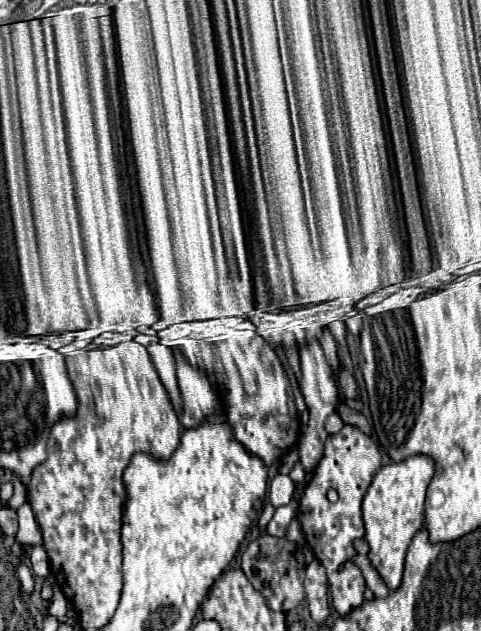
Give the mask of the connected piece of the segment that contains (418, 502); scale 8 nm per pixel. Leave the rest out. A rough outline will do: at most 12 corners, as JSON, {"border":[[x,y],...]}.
{"border":[[428,456],[382,466],[362,502],[388,590],[424,522]]}

